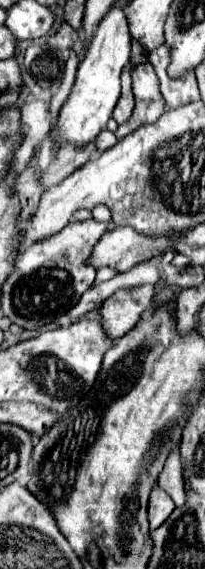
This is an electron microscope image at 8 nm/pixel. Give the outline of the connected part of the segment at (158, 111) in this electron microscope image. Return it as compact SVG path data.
M150 63L138 65L132 71L132 93L136 99L136 107L130 121L118 127L116 131L118 139L124 139L128 133L138 129L140 125L154 123L164 113L164 107L166 107L160 87L158 87L156 71L152 69Z

